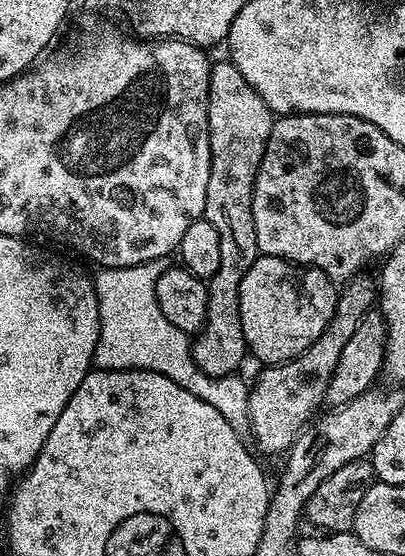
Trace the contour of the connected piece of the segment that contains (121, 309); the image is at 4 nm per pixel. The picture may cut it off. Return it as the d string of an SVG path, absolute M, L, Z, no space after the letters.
M142 262L136 266L126 266L125 268L103 268L98 271L99 275L94 275L93 281L95 283L95 291L97 292L97 304L99 305L99 339L95 345L94 365L100 370L152 370L161 376L169 376L169 380L173 380L173 384L181 384L181 388L185 388L185 392L193 392L193 396L205 400L205 404L210 404L212 408L217 408L217 412L221 412L221 416L225 416L225 420L229 420L229 424L234 430L246 431L248 429L249 396L251 395L248 383L243 383L239 379L240 375L238 373L214 378L197 368L197 364L193 360L193 352L191 351L192 339L185 332L181 332L181 328L177 328L177 324L173 324L173 320L169 320L169 316L165 316L165 312L161 312L161 304L157 302L157 280L163 275L163 271L164 267L159 262Z

